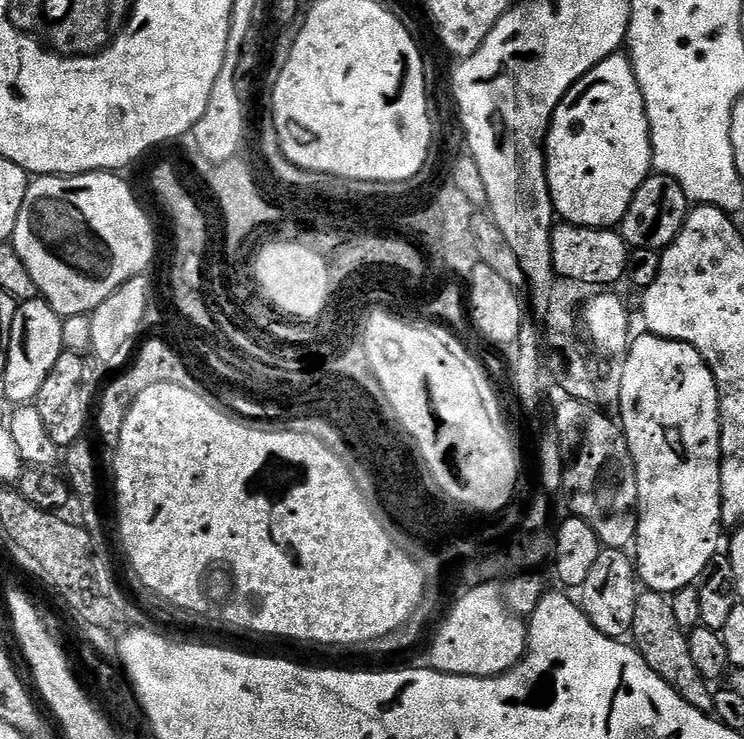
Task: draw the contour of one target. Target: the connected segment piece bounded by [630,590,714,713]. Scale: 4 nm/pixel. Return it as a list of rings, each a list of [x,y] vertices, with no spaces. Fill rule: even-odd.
[[[641,591],[636,598],[634,622],[630,633],[631,643],[641,658],[677,692],[683,700],[690,702],[700,712],[711,713],[714,708],[714,692],[709,681],[704,680],[702,674],[694,666],[690,658],[690,646],[685,629],[678,626],[674,619],[674,606],[671,599],[663,592]]]

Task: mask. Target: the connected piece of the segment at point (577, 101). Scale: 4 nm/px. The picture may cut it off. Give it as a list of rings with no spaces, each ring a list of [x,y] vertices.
[[[627,55],[608,56],[598,62],[598,66],[590,69],[562,98],[548,127],[546,167],[552,207],[561,221],[583,228],[615,229],[626,210],[630,210],[630,202],[638,186],[642,186],[644,179],[653,171],[653,166],[646,102]]]

